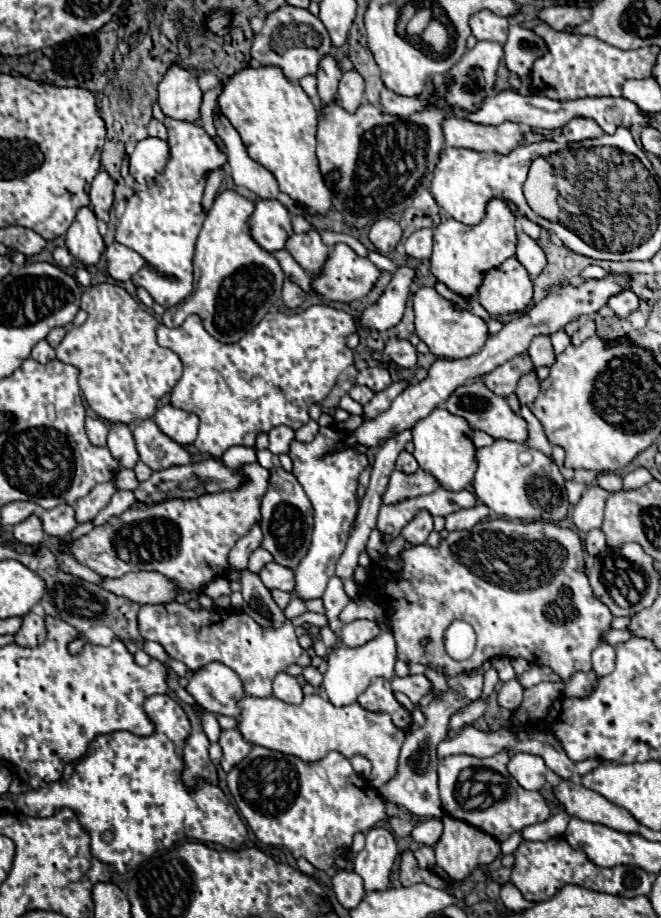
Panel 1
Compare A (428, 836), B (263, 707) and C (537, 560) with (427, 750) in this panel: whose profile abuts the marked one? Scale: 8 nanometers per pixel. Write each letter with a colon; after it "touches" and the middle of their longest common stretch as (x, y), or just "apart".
A: touches (431, 818)
B: touches (397, 764)
C: touches (455, 675)

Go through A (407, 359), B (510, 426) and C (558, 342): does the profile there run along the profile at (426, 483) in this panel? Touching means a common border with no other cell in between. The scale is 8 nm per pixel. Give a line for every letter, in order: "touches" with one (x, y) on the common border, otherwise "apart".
A: apart
B: apart
C: apart

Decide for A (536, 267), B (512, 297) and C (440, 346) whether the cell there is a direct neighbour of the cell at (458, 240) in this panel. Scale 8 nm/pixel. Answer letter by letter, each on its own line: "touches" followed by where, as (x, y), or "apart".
A: touches (515, 246)
B: touches (490, 271)
C: touches (459, 304)

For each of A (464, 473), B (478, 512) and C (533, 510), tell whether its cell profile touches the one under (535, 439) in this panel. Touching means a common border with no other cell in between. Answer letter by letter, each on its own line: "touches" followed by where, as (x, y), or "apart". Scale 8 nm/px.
A: apart
B: apart
C: touches (538, 450)

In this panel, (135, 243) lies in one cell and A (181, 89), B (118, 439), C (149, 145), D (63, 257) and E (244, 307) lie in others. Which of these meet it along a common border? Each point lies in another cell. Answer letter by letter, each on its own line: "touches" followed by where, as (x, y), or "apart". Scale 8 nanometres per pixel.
A: touches (181, 120)
B: apart
C: touches (162, 169)
D: apart
E: touches (192, 260)

